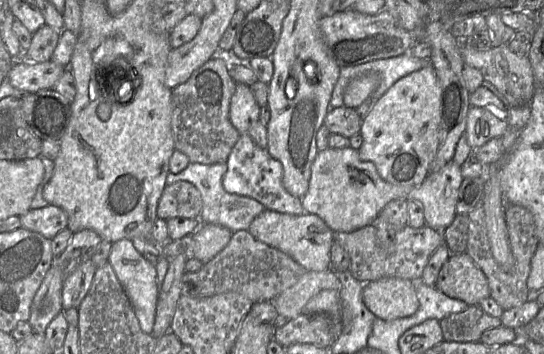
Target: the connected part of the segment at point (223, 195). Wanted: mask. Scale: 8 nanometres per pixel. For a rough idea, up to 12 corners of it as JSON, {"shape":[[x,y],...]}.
{"shape":[[190,162],[166,184],[192,183],[202,199],[200,223],[248,230],[266,208],[226,192],[225,162]]}

